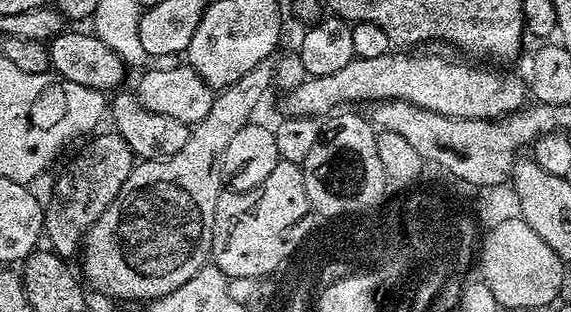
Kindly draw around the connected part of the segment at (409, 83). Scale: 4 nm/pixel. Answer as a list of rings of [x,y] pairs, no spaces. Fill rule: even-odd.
[[[391,49],[381,57],[358,57],[337,73],[313,75],[282,96],[287,115],[314,115],[327,117],[346,103],[370,105],[386,99],[409,101],[441,113],[445,117],[466,119],[501,119],[518,111],[528,102],[529,88],[515,75],[497,75],[485,68],[466,67],[439,55],[406,55],[406,50]]]

